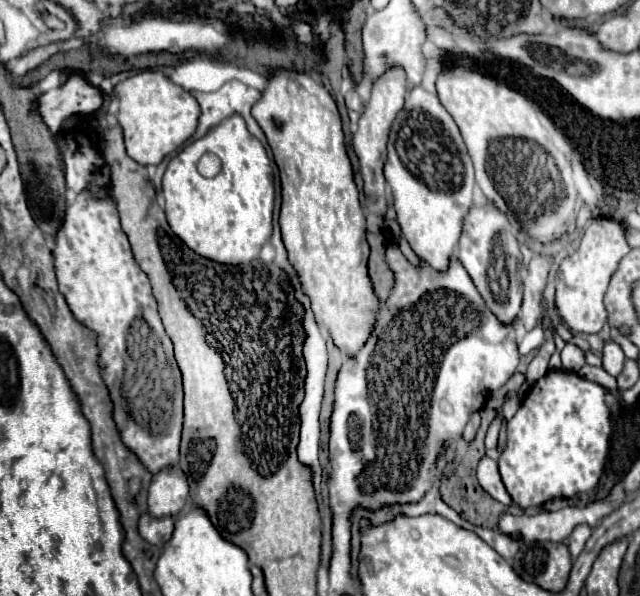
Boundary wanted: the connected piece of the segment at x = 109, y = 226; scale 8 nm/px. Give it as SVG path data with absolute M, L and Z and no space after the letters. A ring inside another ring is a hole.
M89 185L85 191L77 193L73 201L67 201L65 217L55 233L55 273L59 281L59 291L65 295L73 315L89 329L97 333L97 345L101 349L103 381L109 387L115 405L115 423L121 431L123 443L141 459L141 463L157 473L163 467L177 465L179 461L179 441L183 427L183 385L181 371L173 357L173 343L163 329L161 317L157 313L157 301L151 293L149 277L137 267L129 239L119 223L119 213L113 199L99 197L99 187ZM131 329L131 355L127 353L127 335Z

